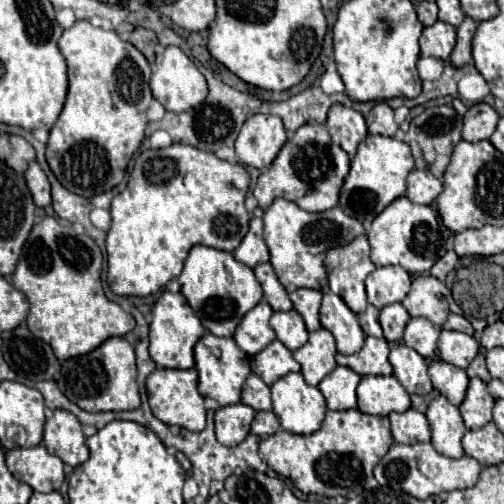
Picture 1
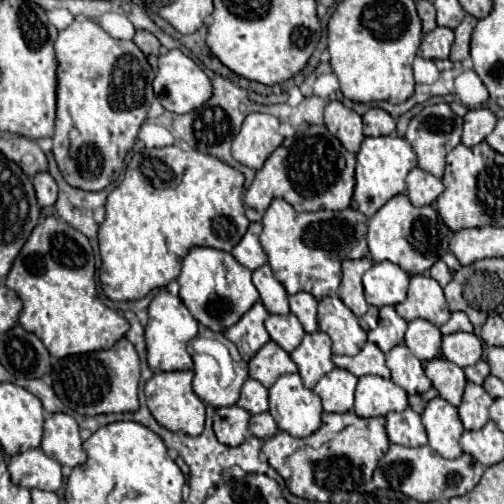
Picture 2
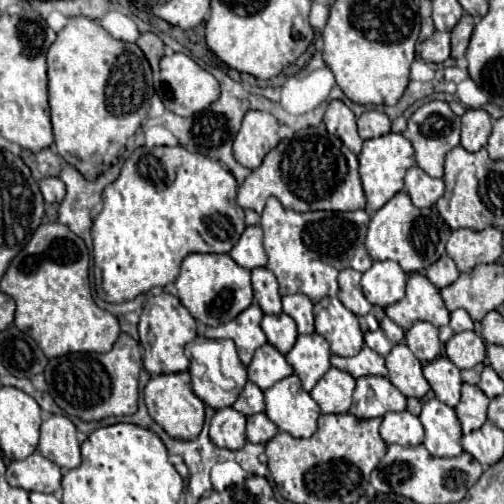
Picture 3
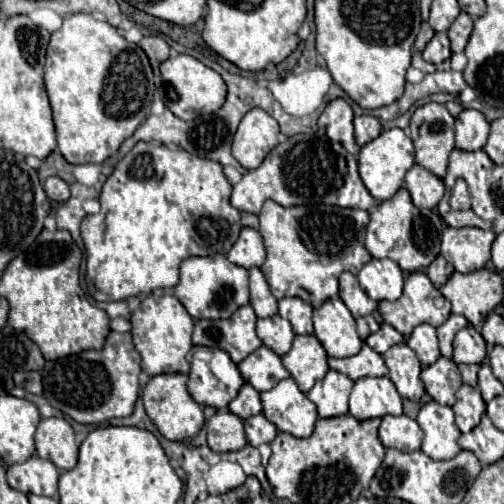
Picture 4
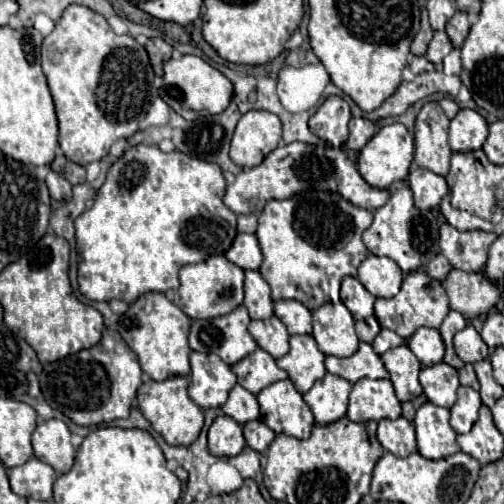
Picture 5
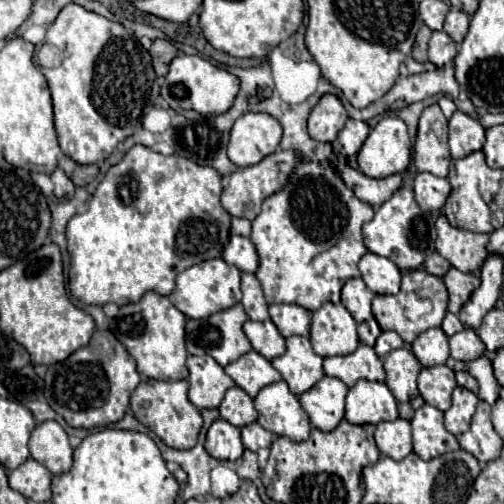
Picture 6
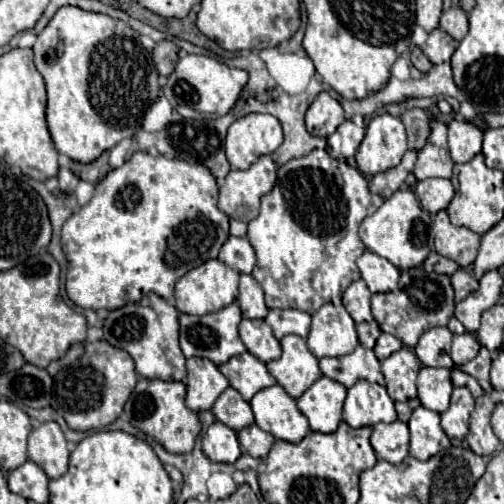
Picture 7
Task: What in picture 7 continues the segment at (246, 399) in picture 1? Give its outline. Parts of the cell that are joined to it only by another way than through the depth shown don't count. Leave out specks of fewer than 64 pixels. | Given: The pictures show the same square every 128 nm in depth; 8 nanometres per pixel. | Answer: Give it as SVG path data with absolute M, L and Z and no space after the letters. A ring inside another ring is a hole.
M226 388L220 394L216 404L212 406L212 412L214 412L216 420L220 420L222 424L230 426L236 432L240 428L246 428L246 426L254 424L254 414L252 414L250 404L234 388Z

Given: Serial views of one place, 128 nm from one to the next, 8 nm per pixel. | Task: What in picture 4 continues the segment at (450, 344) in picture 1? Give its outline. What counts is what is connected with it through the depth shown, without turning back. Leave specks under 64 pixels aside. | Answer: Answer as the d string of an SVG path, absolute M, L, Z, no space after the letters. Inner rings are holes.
M464 328L454 338L454 354L452 360L456 364L480 364L486 358L486 342L472 328Z

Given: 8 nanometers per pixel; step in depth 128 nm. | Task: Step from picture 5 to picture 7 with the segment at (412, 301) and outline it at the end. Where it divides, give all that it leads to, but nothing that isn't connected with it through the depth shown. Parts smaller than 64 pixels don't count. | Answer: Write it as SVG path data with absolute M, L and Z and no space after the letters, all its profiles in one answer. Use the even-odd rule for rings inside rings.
M422 266L402 272L400 284L394 292L372 296L372 316L384 332L394 334L406 346L416 346L420 334L434 326L446 326L448 318L454 314L454 290L450 278L436 272L426 272Z

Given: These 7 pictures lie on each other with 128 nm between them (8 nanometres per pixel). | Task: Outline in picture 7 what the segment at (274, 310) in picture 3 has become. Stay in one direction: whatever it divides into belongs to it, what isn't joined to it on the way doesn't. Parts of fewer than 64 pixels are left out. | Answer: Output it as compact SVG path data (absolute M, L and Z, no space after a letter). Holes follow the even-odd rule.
M246 274L240 276L238 304L242 308L244 318L266 318L268 314L268 306L264 302L262 288L258 286L258 282L252 276L246 276Z

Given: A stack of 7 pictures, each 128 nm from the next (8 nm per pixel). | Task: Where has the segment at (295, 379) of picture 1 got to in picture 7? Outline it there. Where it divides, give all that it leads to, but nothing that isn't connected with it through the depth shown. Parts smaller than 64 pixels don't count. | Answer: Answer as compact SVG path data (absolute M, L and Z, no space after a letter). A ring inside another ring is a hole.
M280 384L260 390L250 400L250 406L254 410L256 424L276 440L296 444L310 432L306 416L298 410L296 400L290 398Z

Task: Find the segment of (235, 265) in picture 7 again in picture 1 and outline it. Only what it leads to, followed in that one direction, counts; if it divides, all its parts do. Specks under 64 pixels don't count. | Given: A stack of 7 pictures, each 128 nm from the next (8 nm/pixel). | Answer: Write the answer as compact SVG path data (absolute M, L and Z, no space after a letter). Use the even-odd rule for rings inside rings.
M252 218L250 220L250 230L244 236L244 240L240 242L240 246L234 250L234 258L238 262L250 266L250 268L270 260L268 246L262 238L262 218Z

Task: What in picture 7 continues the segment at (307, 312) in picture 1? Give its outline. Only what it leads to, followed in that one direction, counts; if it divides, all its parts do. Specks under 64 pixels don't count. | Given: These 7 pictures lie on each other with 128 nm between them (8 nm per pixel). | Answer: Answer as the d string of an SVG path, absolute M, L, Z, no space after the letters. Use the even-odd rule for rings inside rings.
M274 308L268 312L266 322L272 326L274 336L282 340L288 334L296 334L306 338L310 332L310 314L300 312L300 310L280 310Z

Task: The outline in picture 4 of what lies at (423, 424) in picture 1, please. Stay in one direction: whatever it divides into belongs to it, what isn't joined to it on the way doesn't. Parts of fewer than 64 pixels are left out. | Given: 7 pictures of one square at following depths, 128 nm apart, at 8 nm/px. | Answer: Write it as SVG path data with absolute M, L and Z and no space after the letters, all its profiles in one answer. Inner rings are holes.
M384 416L380 424L380 440L386 448L398 448L404 452L414 452L420 448L424 438L422 428L416 420L402 416Z

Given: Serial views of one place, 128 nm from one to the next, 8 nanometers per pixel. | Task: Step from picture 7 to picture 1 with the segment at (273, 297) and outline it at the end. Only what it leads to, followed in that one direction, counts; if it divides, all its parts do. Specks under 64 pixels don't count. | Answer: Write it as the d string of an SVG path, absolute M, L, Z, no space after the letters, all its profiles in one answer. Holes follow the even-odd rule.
M276 198L272 206L264 212L264 242L270 250L270 264L284 288L294 292L298 288L326 288L326 270L322 266L324 252L330 246L350 242L352 238L364 234L362 222L350 218L342 208L330 208L326 212L306 212L298 204Z

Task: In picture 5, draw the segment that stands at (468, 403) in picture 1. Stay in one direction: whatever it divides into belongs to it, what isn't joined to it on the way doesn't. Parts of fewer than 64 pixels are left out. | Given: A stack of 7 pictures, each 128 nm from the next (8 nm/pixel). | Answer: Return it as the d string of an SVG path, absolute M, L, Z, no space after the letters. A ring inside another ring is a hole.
M460 386L458 388L458 400L456 404L450 408L452 416L450 416L450 426L458 432L458 434L466 434L472 424L478 420L478 410L480 410L482 402L480 402L480 394L474 388L468 386Z

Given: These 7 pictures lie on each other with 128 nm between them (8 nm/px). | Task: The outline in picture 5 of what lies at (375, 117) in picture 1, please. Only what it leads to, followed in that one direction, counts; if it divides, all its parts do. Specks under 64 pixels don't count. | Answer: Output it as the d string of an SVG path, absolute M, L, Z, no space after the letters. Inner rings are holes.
M352 118L350 120L350 138L348 138L348 148L350 150L360 150L364 144L376 134L374 122L366 118Z

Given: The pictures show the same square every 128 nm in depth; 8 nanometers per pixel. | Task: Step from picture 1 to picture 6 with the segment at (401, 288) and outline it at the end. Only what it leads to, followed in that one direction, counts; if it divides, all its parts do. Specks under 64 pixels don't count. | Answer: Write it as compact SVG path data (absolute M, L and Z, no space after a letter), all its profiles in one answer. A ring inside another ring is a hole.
M368 252L360 258L358 268L364 284L374 294L396 294L400 290L400 270L392 260Z

